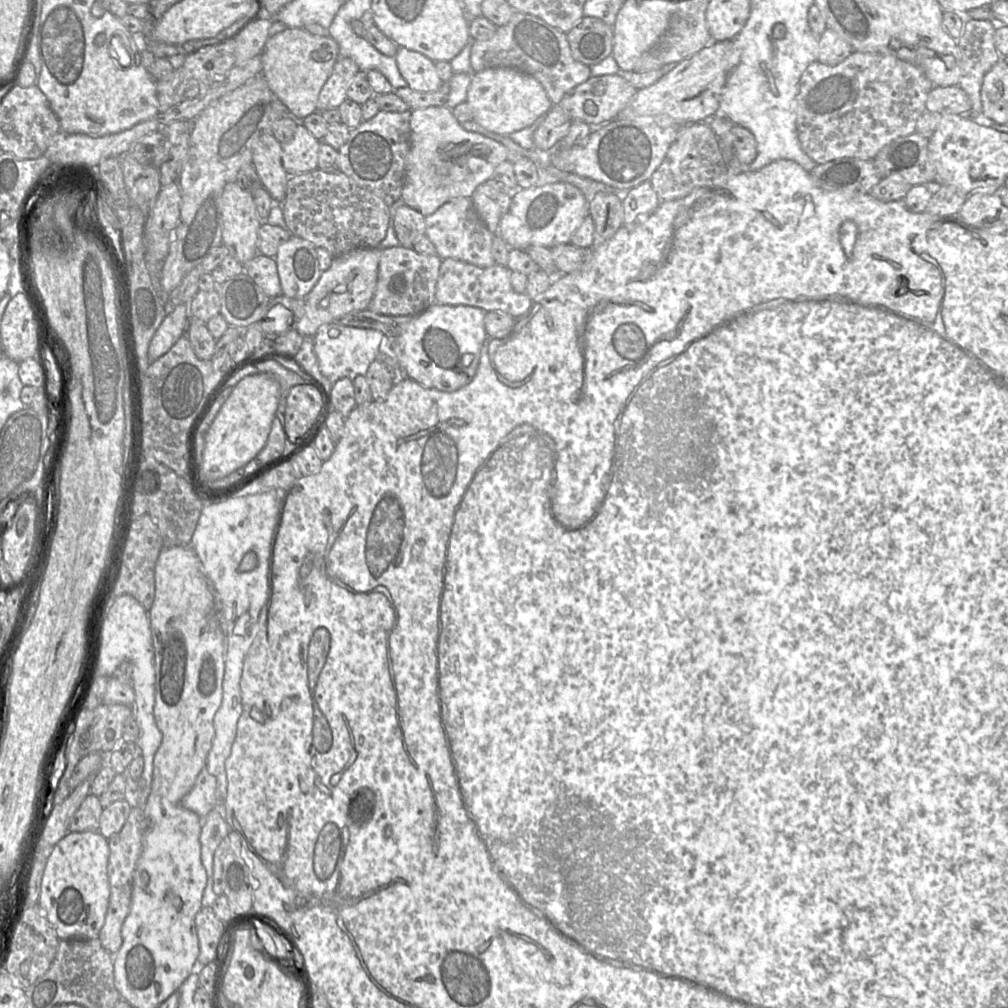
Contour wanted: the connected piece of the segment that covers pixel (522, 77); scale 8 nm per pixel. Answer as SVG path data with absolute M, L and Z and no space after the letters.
M510 67L472 72L466 102L473 112L473 121L490 132L503 135L530 126L538 117L548 113L553 106L544 87L536 78Z

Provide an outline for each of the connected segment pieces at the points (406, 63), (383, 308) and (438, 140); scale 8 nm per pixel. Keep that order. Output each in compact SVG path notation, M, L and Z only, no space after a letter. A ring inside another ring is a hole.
M399 47L395 56L398 70L413 90L419 92L437 91L441 80L436 64L427 56L404 47Z
M401 245L381 249L375 293L367 309L392 316L417 315L436 302L436 284L442 259L422 255Z
M429 106L412 110L410 117L410 131L411 131L411 147L406 158L406 176L405 183L401 193L401 199L405 205L419 211L424 216L428 216L434 213L440 206L447 201L457 197L469 197L471 198L475 189L493 177L496 167L503 161L510 159L509 150L500 142L484 136L480 133L471 132L465 130L461 123L455 118L452 113L452 109L447 106Z

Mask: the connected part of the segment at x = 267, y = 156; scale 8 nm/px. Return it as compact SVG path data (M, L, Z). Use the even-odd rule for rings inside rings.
M272 133L262 134L253 149L252 163L263 187L282 204L290 177L282 165L282 145Z

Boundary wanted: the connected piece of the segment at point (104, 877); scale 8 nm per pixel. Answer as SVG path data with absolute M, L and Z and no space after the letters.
M98 830L68 832L50 853L41 880L38 905L62 939L96 939L110 899L108 839Z

